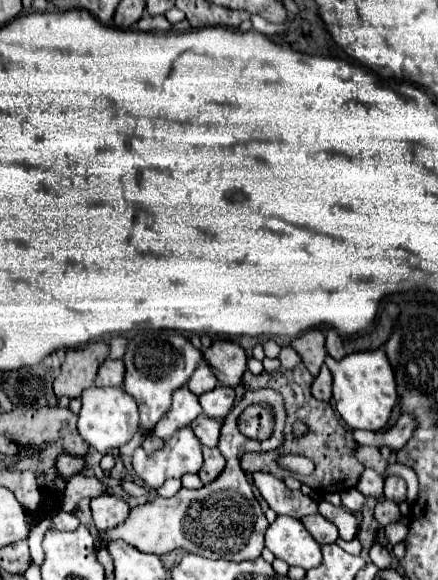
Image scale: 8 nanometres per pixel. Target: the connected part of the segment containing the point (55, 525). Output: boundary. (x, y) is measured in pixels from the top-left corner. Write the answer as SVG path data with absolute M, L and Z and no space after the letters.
M58 511L54 517L52 517L52 525L50 529L56 529L56 531L74 531L78 527L78 519L72 515L72 513L66 513L66 511Z

